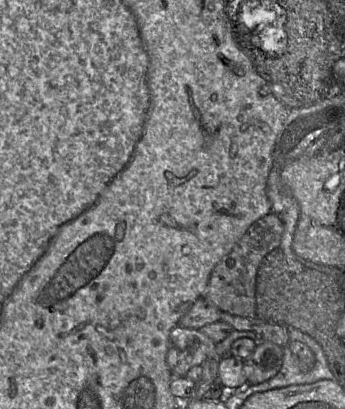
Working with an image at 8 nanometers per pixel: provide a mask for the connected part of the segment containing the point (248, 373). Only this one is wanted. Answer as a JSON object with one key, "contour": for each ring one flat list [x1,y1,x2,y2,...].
{"contour":[[270,341,257,342,255,350,243,363,247,384,263,383,281,369,283,347]]}

